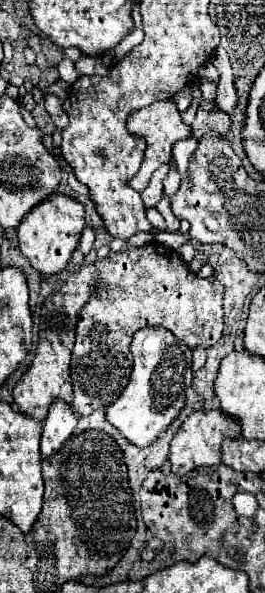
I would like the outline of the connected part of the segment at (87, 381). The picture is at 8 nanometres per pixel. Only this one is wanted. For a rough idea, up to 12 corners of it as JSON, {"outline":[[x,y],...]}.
{"outline":[[162,243],[94,263],[80,309],[72,411],[130,381],[130,341],[160,325],[222,337],[224,287]]}

